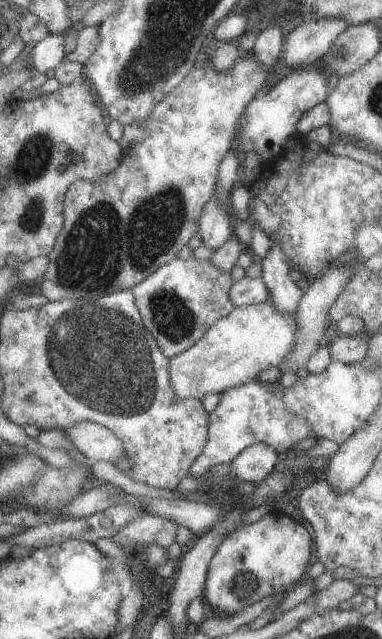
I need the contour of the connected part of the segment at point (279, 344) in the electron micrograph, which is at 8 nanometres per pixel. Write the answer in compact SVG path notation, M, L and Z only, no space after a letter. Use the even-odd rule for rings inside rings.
M242 304L234 306L228 314L214 320L198 342L182 354L170 358L168 374L170 386L176 396L202 398L202 394L218 394L254 378L266 368L280 368L282 360L298 346L298 312L278 310L274 304Z

